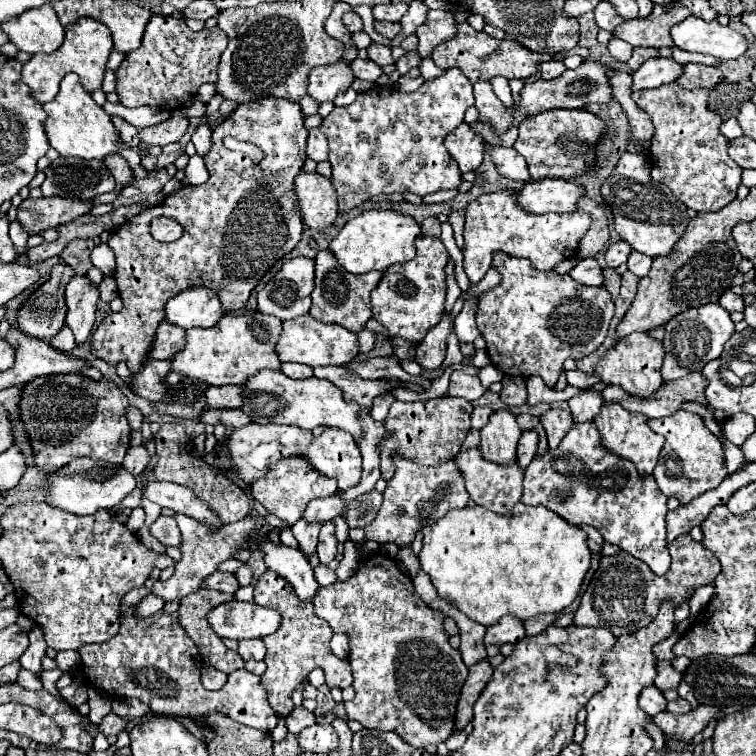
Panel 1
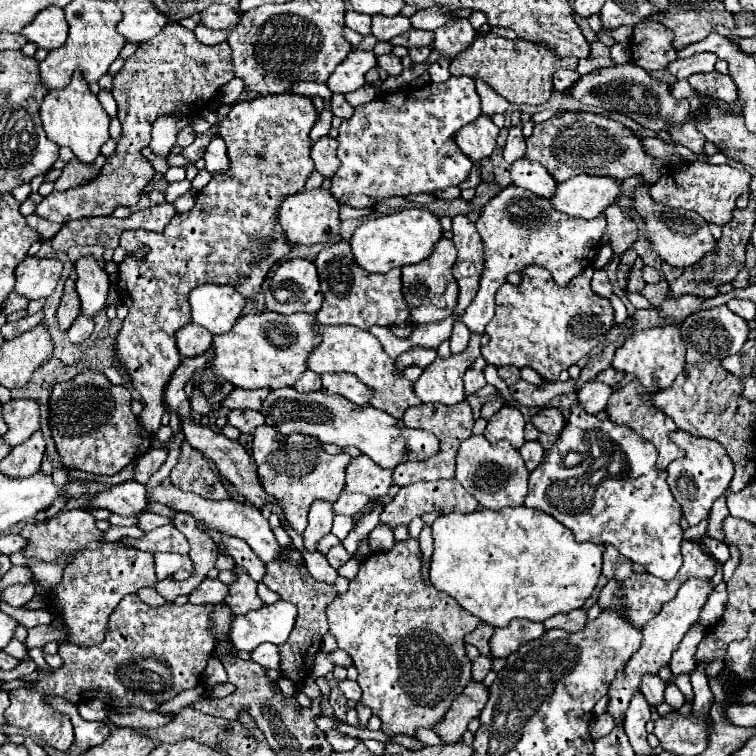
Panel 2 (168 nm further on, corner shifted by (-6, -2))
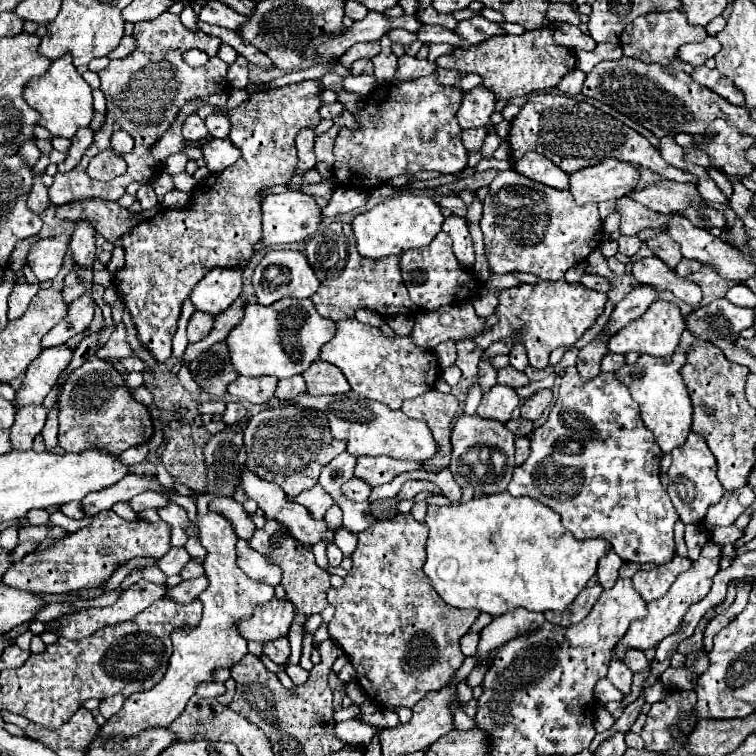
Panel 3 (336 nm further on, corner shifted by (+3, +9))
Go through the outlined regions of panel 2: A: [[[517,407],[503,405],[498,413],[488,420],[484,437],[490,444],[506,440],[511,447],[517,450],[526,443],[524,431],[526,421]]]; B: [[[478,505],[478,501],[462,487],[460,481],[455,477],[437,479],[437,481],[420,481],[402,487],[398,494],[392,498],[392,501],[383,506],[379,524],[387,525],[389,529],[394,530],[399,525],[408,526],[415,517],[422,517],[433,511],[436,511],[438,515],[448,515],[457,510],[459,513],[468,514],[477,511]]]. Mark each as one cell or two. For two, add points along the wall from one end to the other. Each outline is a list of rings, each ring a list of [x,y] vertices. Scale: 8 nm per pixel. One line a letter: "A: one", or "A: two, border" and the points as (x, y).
A: one
B: one

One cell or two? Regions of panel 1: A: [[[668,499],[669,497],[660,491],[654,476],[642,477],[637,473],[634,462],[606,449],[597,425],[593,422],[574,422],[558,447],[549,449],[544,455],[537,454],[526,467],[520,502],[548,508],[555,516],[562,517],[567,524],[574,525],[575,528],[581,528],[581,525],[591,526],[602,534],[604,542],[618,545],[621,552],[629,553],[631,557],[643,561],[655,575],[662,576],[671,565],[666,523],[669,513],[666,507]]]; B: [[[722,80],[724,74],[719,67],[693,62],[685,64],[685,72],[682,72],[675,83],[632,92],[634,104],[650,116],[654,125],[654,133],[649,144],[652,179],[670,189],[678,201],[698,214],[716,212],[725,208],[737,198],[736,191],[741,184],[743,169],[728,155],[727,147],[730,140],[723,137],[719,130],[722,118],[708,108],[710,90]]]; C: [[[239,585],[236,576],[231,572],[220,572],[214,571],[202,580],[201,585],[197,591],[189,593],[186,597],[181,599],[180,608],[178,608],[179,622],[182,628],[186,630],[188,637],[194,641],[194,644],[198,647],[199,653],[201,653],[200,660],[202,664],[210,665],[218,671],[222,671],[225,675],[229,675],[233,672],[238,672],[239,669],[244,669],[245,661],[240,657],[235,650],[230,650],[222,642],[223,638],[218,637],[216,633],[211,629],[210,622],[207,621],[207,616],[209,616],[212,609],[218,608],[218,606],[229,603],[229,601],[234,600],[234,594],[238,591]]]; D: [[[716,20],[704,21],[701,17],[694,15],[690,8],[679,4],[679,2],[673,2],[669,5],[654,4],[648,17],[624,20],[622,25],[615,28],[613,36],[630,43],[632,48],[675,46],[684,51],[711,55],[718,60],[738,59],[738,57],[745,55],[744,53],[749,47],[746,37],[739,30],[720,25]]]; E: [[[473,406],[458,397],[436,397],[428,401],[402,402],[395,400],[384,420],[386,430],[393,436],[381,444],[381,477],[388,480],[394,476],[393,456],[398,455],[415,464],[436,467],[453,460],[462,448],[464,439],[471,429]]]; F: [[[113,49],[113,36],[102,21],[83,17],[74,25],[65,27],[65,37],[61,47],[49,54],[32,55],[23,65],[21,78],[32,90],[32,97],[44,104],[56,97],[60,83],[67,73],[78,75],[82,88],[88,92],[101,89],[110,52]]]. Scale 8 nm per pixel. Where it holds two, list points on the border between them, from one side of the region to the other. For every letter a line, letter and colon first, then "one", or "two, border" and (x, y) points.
A: one
B: two, border (675, 83), (689, 90), (695, 88), (707, 88), (709, 90)
C: two, border (199, 588), (211, 588), (216, 591), (233, 594)
D: two, border (693, 14), (677, 22), (670, 29), (670, 36), (674, 45)
E: one
F: one

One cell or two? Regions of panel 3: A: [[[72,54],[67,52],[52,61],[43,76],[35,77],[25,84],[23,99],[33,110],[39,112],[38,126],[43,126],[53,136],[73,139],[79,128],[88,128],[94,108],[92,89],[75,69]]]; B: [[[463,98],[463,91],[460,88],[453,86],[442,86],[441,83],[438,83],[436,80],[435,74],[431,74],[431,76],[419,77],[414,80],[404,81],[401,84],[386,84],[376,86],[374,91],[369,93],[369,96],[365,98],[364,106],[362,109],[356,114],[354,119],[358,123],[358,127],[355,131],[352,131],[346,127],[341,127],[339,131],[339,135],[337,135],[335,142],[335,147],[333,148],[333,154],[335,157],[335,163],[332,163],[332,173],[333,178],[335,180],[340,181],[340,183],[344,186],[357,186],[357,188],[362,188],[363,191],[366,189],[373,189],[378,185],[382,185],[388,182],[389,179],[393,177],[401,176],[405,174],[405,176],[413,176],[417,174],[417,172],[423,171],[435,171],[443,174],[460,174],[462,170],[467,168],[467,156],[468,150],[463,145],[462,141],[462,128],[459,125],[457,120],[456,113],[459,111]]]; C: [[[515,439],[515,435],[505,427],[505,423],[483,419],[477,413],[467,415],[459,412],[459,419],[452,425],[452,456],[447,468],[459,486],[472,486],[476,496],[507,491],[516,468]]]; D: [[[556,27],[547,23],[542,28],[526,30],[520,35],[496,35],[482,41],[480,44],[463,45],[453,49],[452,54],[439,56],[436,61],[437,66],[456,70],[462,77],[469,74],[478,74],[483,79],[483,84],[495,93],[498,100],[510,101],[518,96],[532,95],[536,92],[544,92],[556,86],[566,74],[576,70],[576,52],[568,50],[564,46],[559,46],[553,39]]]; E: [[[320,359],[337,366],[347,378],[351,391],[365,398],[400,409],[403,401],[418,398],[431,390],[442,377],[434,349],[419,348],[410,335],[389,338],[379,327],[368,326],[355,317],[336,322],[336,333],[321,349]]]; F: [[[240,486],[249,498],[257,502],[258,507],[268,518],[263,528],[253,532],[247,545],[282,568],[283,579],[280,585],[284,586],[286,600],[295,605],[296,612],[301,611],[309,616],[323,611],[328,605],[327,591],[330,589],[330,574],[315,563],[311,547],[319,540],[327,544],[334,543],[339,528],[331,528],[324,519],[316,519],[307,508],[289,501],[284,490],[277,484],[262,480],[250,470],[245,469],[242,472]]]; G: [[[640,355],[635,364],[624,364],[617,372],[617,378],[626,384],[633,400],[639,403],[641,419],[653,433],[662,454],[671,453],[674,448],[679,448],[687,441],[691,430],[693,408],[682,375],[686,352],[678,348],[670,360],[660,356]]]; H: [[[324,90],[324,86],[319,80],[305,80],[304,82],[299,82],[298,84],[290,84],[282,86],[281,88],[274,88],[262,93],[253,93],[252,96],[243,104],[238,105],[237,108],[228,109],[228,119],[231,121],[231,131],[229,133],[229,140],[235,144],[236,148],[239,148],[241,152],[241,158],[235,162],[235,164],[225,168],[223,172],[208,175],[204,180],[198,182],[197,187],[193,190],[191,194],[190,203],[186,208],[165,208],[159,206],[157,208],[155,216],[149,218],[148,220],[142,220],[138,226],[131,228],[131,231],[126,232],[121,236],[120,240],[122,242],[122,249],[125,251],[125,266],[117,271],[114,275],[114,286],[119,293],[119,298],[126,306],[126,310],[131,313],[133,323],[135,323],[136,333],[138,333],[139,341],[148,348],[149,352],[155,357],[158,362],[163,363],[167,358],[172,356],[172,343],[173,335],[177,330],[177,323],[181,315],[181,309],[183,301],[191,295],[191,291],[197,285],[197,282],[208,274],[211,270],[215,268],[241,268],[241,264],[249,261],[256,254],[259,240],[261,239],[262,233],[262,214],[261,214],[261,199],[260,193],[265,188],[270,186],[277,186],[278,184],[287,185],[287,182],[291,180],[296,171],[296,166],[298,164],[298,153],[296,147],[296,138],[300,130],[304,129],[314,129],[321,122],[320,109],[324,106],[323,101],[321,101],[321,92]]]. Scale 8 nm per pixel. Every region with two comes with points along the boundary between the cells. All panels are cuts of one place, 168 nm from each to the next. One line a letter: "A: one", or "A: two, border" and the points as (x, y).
A: one
B: one
C: one
D: one
E: one
F: two, border (268, 519), (279, 521), (298, 541), (311, 546)
G: one
H: one

